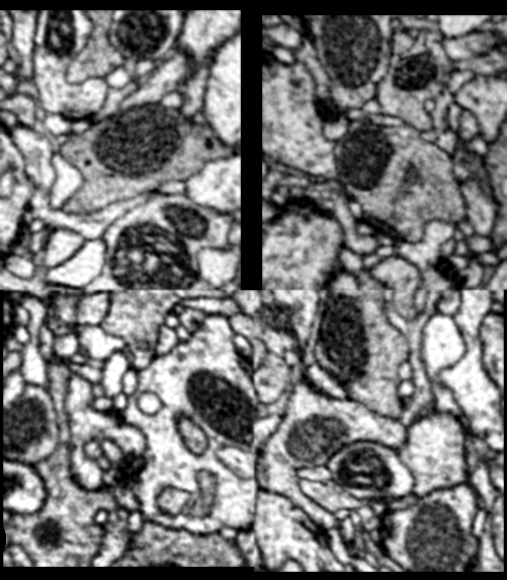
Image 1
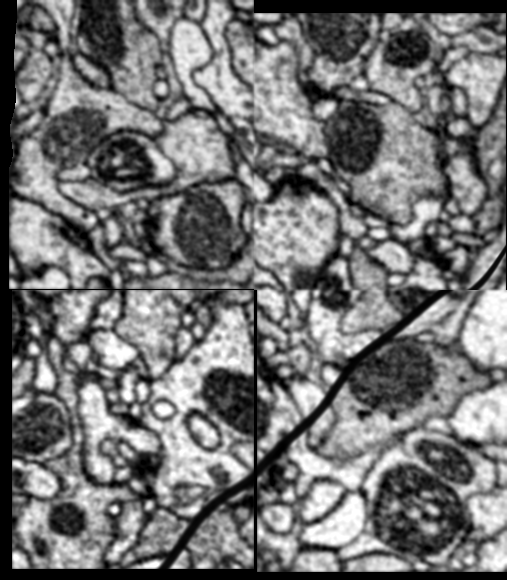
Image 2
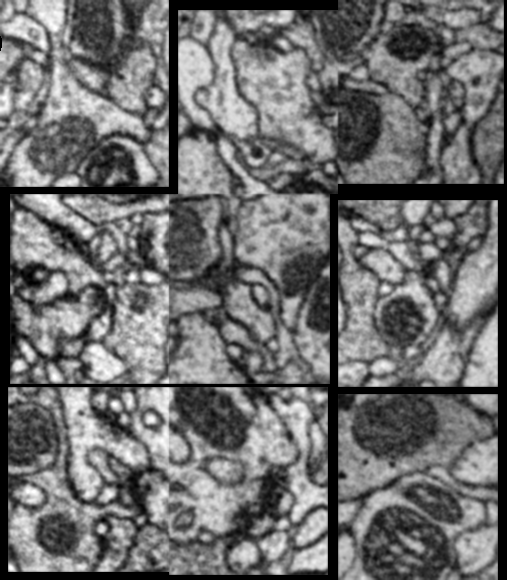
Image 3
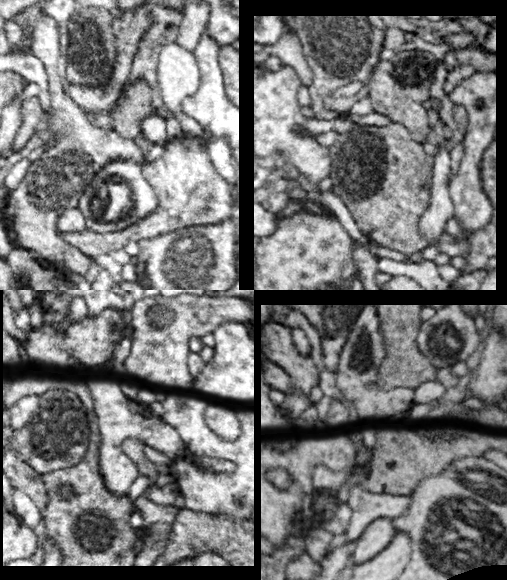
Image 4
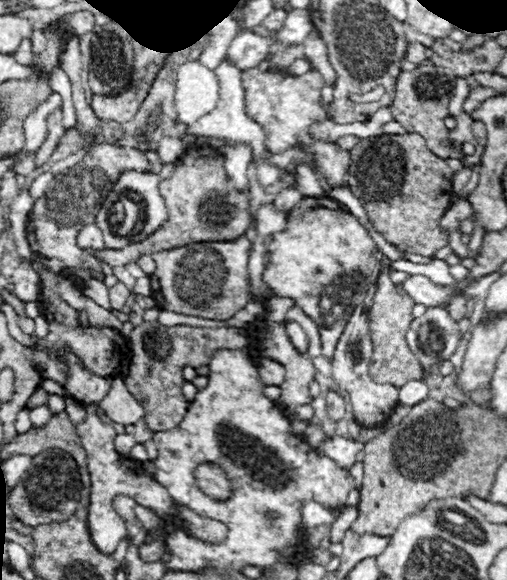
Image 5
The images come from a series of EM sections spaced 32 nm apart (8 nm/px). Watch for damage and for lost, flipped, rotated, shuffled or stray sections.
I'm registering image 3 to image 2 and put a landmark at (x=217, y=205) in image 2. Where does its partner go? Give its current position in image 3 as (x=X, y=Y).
(x=193, y=220)

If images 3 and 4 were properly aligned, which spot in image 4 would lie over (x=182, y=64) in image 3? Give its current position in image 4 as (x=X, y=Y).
(x=169, y=72)

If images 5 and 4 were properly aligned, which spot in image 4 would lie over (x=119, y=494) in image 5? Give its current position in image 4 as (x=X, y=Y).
(x=129, y=436)

